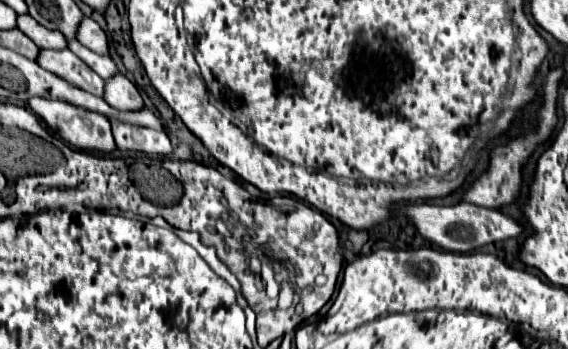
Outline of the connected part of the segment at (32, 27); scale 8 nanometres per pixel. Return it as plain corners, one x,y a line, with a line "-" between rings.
18,16
18,28
30,40
34,40
34,44
38,44
38,48
50,48
50,50
64,50
66,48
66,40
64,40
62,32
48,30
48,28
40,26
32,16

